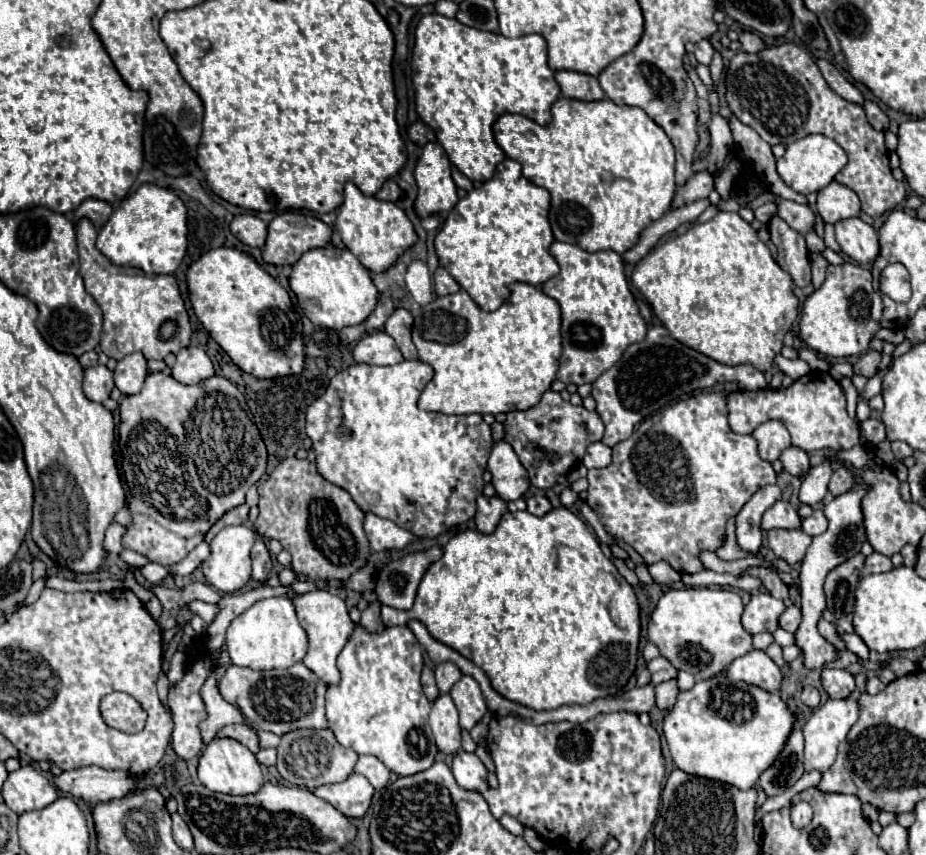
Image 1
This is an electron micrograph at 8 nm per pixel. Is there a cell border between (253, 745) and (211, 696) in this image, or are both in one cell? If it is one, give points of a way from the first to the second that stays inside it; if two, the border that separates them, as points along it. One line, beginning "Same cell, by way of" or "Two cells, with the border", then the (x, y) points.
Two cells, with the border (217, 736), (217, 734), (220, 732), (220, 729), (223, 729), (224, 727), (226, 727), (226, 725), (246, 723)

